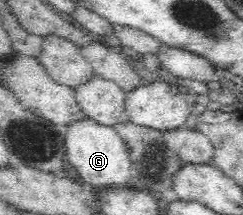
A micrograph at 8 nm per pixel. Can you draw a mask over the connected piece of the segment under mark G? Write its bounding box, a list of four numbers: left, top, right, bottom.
[63,116,134,188]

